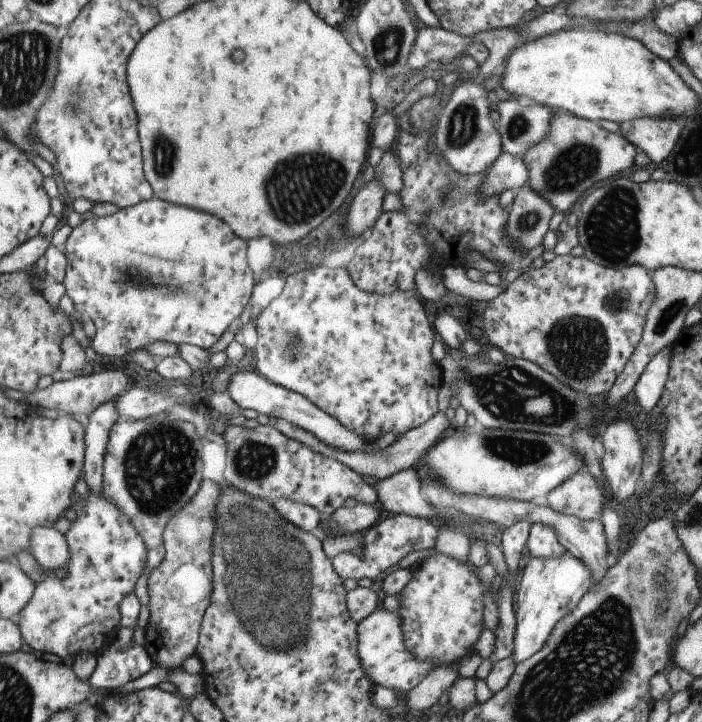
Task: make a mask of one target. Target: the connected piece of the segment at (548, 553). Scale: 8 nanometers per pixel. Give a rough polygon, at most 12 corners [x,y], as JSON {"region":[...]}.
{"region":[[544,525],[530,526],[530,558],[566,554],[556,535]]}

